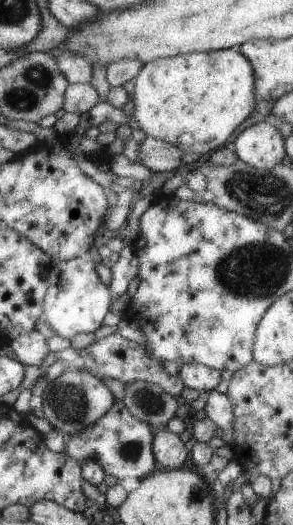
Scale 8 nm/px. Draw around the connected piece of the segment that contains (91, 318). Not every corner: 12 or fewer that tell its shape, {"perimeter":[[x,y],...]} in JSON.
{"perimeter":[[93,261],[52,263],[42,319],[63,339],[94,332],[112,295]]}

